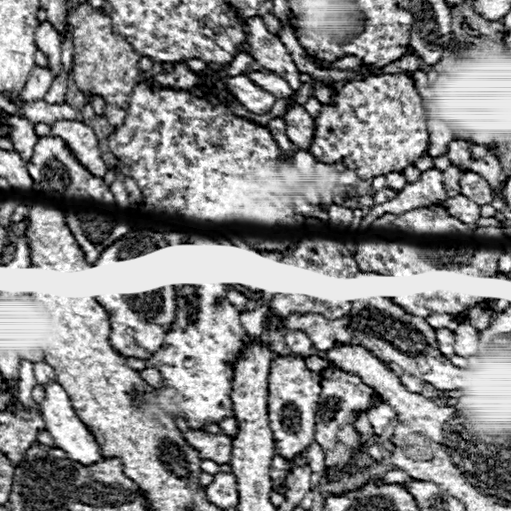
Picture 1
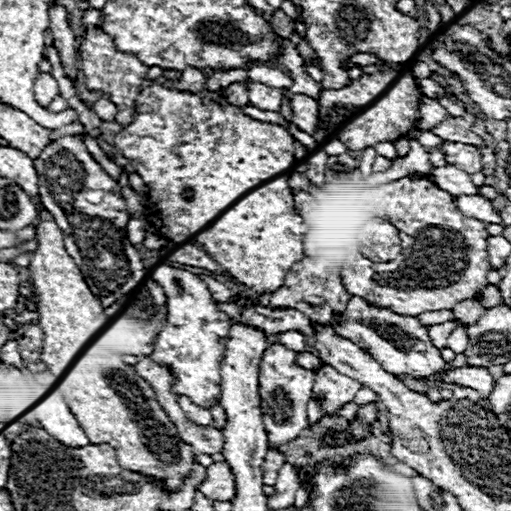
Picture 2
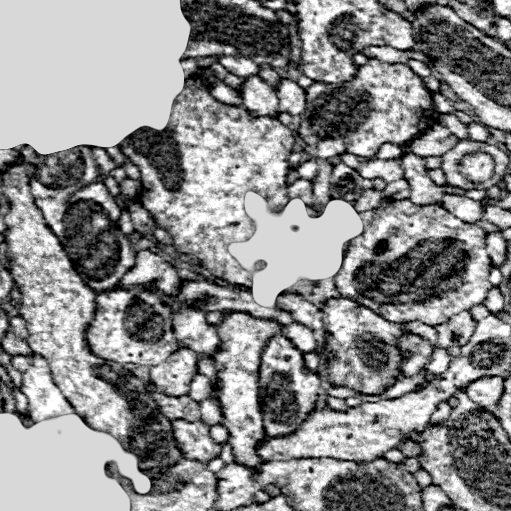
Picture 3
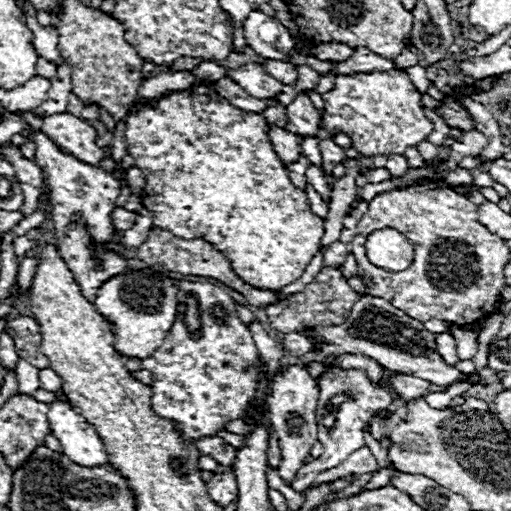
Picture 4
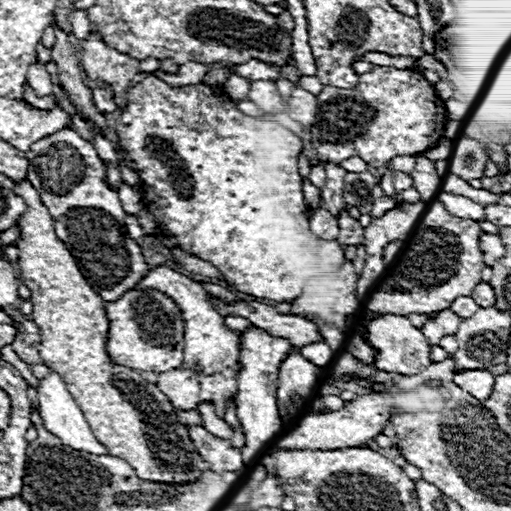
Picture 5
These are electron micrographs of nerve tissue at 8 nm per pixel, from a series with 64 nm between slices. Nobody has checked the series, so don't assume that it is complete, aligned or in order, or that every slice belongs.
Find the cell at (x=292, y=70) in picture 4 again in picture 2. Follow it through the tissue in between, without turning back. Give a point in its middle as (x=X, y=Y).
(x=263, y=74)

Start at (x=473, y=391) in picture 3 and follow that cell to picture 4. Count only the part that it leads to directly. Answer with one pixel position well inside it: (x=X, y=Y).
(x=375, y=328)

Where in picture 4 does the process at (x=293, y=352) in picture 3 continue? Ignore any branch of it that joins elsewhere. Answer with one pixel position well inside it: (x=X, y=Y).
(x=292, y=407)

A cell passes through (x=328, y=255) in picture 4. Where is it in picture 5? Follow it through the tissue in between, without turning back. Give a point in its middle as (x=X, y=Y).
(x=331, y=257)

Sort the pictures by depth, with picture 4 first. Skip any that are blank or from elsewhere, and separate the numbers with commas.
4, 1, 2, 5, 3

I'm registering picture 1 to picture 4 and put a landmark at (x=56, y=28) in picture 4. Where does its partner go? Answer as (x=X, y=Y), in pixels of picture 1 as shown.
(x=55, y=17)

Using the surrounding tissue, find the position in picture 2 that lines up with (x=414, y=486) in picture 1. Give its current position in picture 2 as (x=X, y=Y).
(x=409, y=478)

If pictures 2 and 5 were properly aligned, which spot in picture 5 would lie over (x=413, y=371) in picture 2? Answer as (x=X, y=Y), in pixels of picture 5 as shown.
(x=409, y=370)

